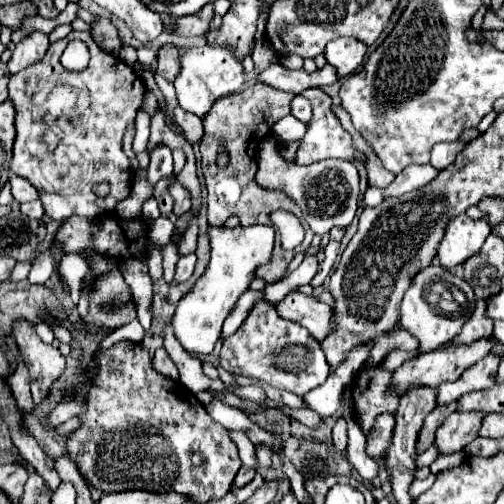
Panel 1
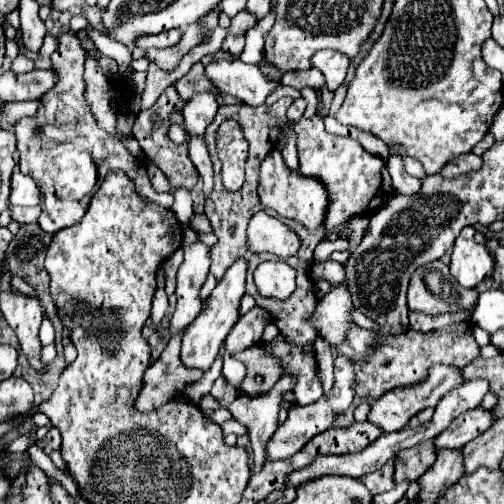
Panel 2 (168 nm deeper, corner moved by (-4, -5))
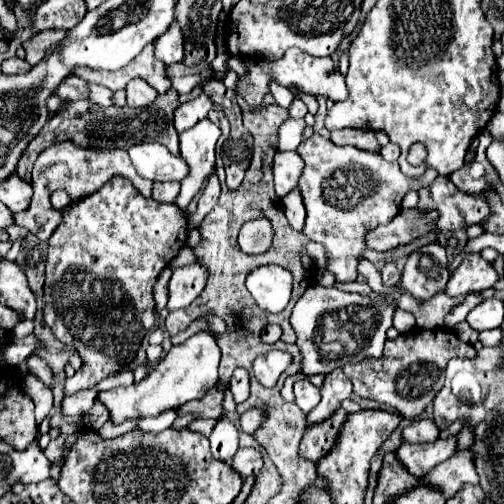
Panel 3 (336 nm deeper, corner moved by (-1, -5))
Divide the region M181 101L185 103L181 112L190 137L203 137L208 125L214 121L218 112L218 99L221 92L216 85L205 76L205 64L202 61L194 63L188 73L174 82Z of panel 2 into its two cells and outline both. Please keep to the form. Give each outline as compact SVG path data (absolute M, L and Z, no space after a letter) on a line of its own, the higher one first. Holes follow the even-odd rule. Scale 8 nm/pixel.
M202 61L194 63L188 73L174 82L173 87L178 91L181 101L184 103L190 100L196 92L216 90L216 85L210 81L208 76L205 76L205 64Z
M218 90L199 91L185 102L181 112L190 137L203 137L207 126L214 121L216 112L219 109L218 99L221 96L220 93Z

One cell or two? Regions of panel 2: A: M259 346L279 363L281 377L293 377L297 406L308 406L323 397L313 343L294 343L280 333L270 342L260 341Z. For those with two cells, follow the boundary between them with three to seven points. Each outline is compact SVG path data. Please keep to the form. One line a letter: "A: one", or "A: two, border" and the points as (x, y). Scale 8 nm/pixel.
A: one

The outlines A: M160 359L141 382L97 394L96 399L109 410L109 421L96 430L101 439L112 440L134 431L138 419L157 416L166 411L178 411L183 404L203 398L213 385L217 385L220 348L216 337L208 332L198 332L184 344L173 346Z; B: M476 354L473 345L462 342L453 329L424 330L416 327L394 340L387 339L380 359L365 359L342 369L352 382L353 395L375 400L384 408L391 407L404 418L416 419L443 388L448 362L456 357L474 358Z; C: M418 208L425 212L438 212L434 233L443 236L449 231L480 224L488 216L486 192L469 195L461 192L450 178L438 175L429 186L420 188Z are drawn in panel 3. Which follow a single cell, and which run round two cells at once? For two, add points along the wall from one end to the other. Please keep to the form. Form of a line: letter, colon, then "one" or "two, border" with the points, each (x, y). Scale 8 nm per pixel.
A: two, border (137, 419), (125, 420), (116, 424), (109, 422)
B: one
C: one

